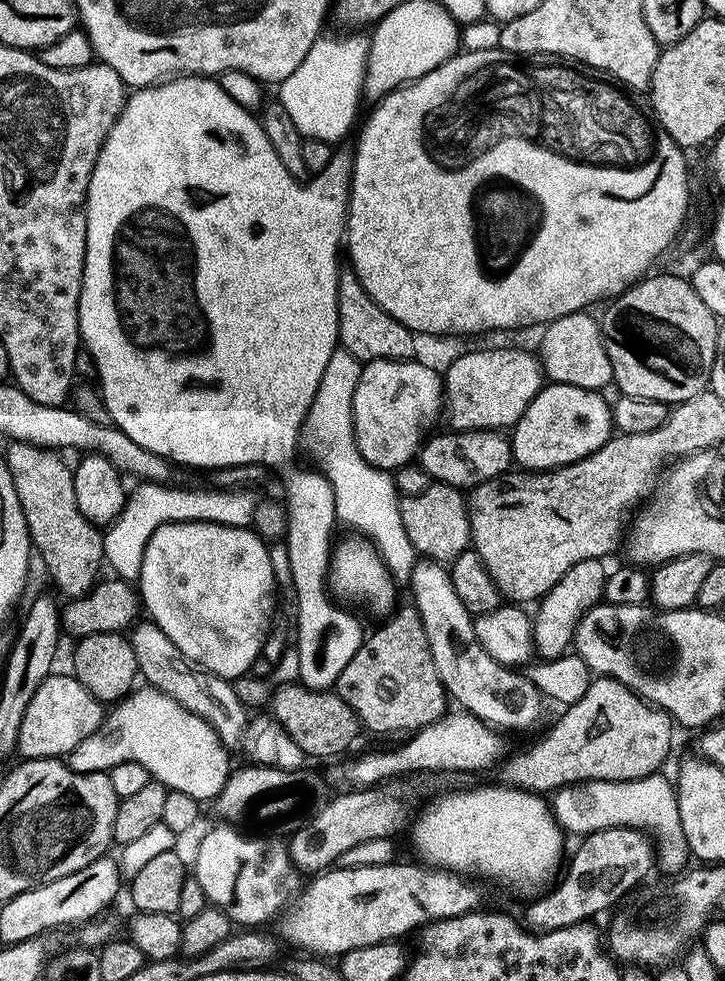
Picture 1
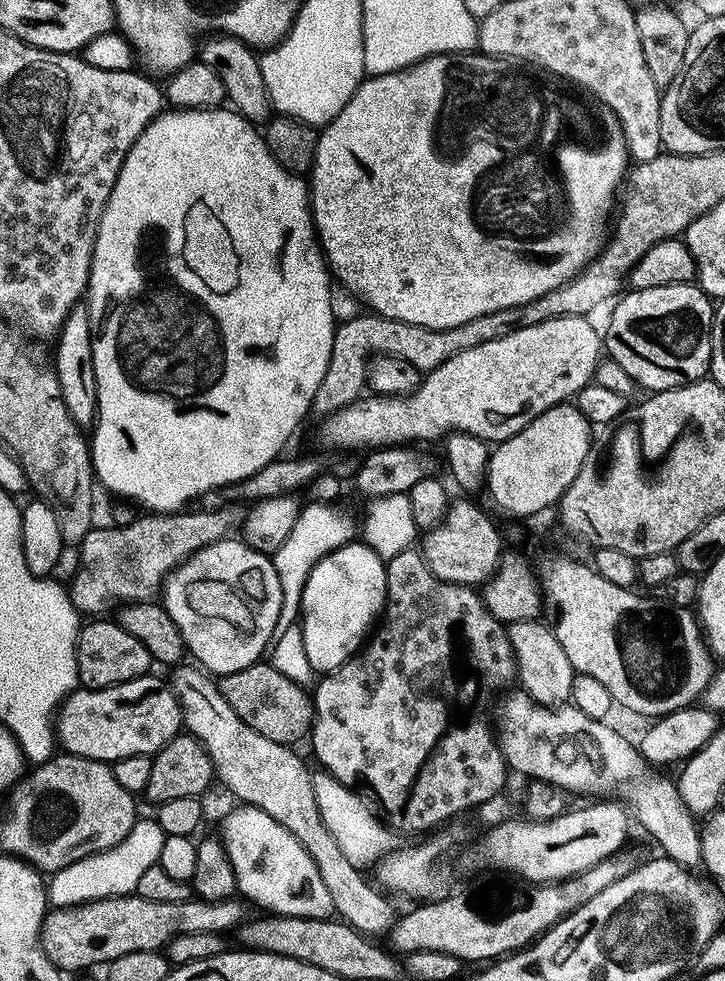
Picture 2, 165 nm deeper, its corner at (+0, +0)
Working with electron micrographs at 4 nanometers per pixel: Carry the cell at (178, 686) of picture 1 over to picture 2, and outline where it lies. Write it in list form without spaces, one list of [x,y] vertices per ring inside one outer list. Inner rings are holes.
[[[176,666],[171,669],[170,683],[172,693],[180,703],[180,714],[187,735],[194,737],[204,747],[212,759],[212,771],[215,779],[220,780],[237,796],[237,801],[245,805],[261,808],[270,818],[274,818],[314,858],[322,874],[322,883],[330,893],[330,902],[336,907],[335,915],[352,928],[379,937],[379,932],[387,933],[394,923],[392,904],[379,887],[373,886],[363,876],[359,867],[350,864],[342,854],[341,847],[335,842],[333,834],[323,824],[312,790],[312,776],[304,769],[304,764],[295,756],[287,745],[274,742],[258,730],[246,726],[238,714],[230,707],[230,702],[222,698],[219,683],[207,671],[199,667],[184,668]]]

